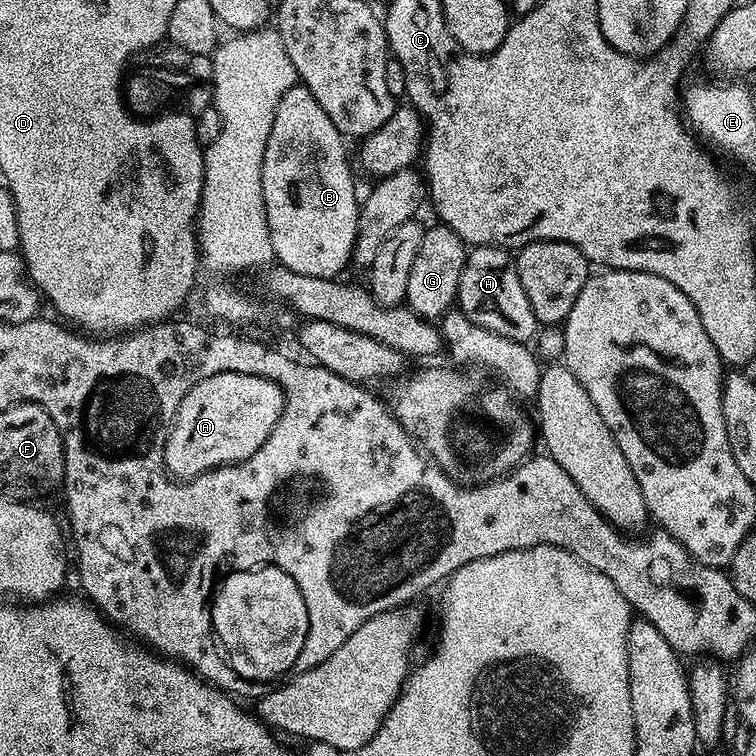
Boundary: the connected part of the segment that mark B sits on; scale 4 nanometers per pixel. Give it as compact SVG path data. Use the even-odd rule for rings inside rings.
M303 86L291 88L282 96L282 102L278 102L278 110L274 114L274 126L270 126L270 138L266 142L266 154L262 158L262 198L266 206L266 222L270 226L270 242L272 243L273 257L283 267L294 270L298 274L307 276L321 276L327 280L339 277L340 271L344 267L349 267L352 259L352 251L356 245L356 235L358 234L358 218L360 217L361 201L356 200L356 180L352 177L352 168L348 165L348 152L344 149L345 137L340 135L338 126L330 122L326 110L318 106L318 98L310 94L310 90Z

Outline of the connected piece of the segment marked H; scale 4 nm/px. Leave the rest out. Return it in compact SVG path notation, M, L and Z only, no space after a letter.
M481 244L469 251L460 279L458 308L470 318L470 322L478 322L478 326L486 326L486 330L494 330L494 334L502 334L511 340L528 342L538 332L534 310L530 310L530 298L526 298L526 290L522 290L522 278L518 278L513 253L495 244Z

